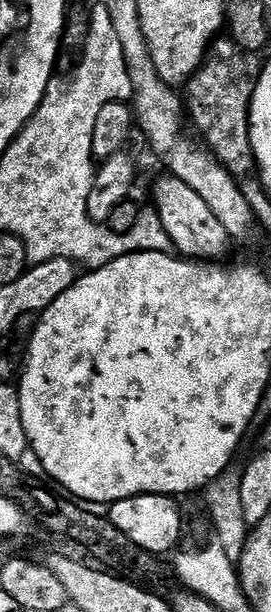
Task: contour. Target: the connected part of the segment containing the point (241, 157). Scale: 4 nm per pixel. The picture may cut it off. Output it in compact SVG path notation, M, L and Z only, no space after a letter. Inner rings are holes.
M197 76L190 82L192 83L190 85L190 101L188 97L188 113L191 118L198 117L199 130L197 129L197 132L204 138L210 152L231 171L237 171L239 174L242 174L250 169L251 172L251 78L247 76L239 81L203 81L201 76Z

